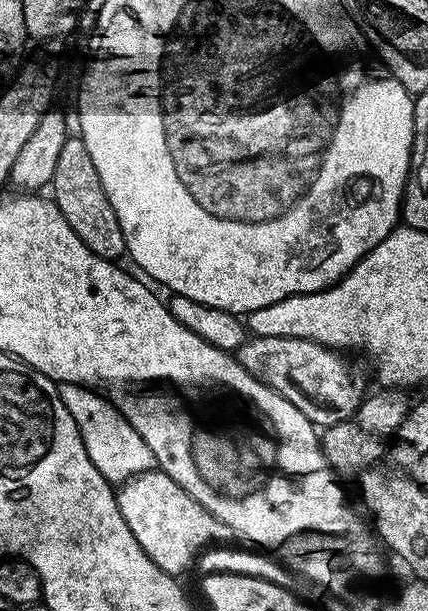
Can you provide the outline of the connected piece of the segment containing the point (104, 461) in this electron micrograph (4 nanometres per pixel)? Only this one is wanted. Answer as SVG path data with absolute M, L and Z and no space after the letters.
M80 383L58 384L61 401L65 401L65 409L77 421L77 429L81 433L81 441L85 441L85 453L89 453L89 461L97 465L97 469L112 485L122 485L134 475L140 475L156 466L153 449L145 445L141 433L129 425L129 421L100 392L82 387Z

